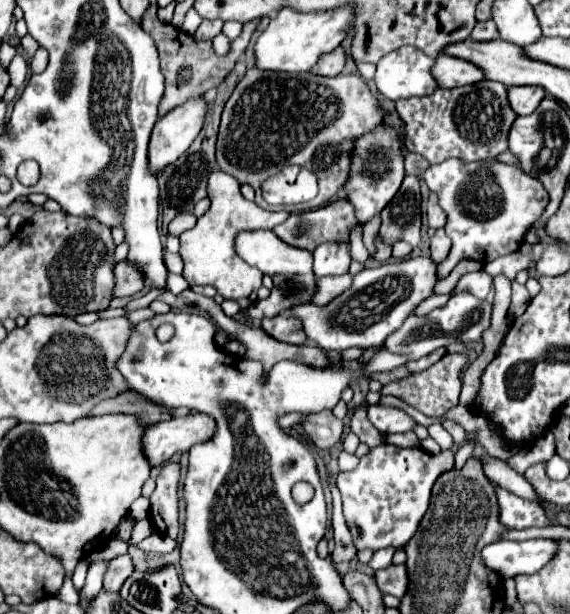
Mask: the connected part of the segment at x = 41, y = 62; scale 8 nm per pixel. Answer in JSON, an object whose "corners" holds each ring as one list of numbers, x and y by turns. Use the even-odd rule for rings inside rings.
{"corners":[[38,48,34,58,30,60,30,70,32,70,32,74,40,74,42,70,46,70,46,66,48,66,48,54,44,48]]}

